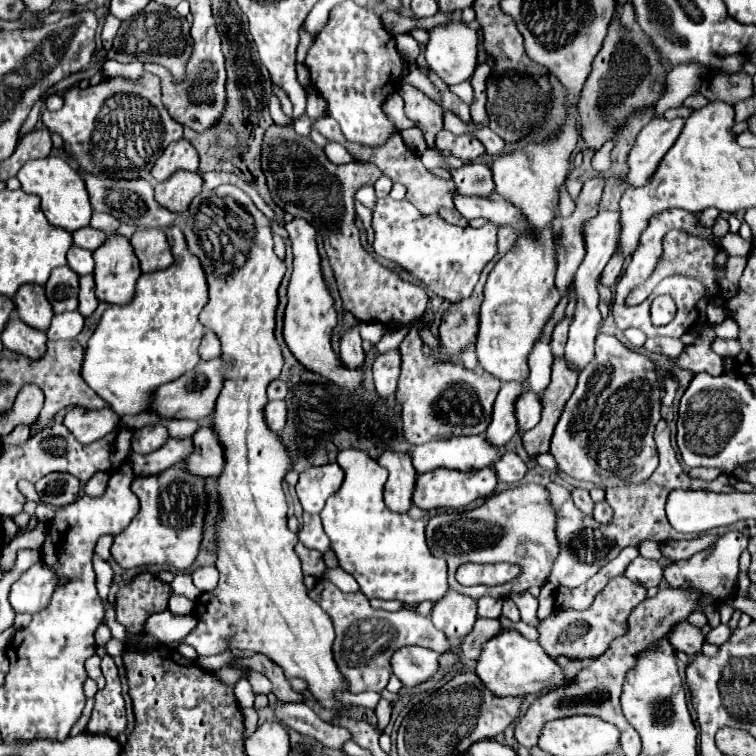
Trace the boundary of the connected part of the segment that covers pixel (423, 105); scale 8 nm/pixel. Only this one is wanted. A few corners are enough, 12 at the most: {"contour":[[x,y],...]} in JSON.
{"contour":[[410,84],[398,94],[428,146],[444,128],[442,108]]}

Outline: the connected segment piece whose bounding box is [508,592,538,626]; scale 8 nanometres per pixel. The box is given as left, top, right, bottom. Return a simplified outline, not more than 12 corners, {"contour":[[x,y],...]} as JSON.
{"contour":[[530,592],[508,596],[524,622],[536,626],[538,598]]}

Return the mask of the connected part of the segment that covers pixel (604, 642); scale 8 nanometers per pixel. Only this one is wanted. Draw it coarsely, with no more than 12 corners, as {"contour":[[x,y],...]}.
{"contour":[[612,578],[584,610],[552,612],[540,646],[592,660],[626,632],[646,588]]}

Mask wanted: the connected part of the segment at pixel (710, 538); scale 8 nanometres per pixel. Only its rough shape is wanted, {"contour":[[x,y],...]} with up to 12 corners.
{"contour":[[716,534],[670,540],[660,546],[670,560],[694,556],[718,540]]}

